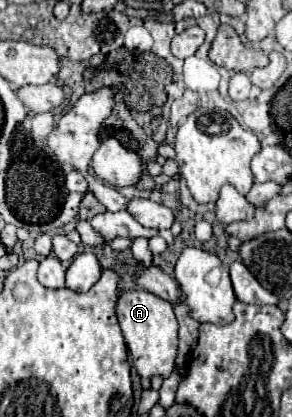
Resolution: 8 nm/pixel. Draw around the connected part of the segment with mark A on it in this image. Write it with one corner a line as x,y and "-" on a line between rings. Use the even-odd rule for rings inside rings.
125,290
117,298
115,314
123,330
129,354
133,358
133,366
137,368
139,376
167,378
175,368
175,354
177,354
177,320
171,302
147,290

